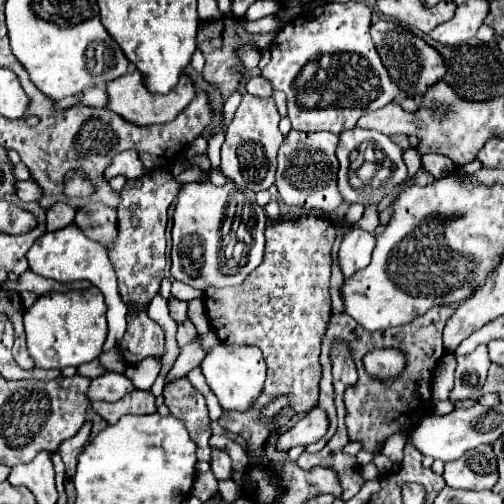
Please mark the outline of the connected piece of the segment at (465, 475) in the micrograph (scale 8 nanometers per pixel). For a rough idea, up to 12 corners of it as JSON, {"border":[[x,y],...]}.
{"border":[[491,445],[445,463],[449,487],[483,491],[497,483]]}

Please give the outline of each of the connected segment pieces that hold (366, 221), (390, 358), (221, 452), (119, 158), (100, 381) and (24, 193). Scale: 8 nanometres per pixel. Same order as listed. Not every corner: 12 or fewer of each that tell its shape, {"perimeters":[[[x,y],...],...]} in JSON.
{"perimeters":[[[377,205],[366,207],[358,227],[374,233],[379,225]],[[393,349],[363,357],[365,371],[377,379],[401,373],[405,357]],[[225,449],[211,451],[211,471],[231,479],[231,459]],[[137,151],[115,155],[105,169],[105,181],[115,175],[127,179],[141,177],[145,171]],[[123,373],[91,381],[89,401],[117,401],[133,391]],[[19,181],[21,201],[39,201],[43,189],[37,181]]]}

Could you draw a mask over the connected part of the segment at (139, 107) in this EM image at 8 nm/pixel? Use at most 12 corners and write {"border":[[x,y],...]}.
{"border":[[139,71],[107,83],[107,107],[135,125],[173,121],[193,99],[189,75],[167,95]]}

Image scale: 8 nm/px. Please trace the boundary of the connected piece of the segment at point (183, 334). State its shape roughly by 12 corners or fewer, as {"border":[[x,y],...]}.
{"border":[[190,320],[177,325],[179,348],[191,343],[197,330]]}

